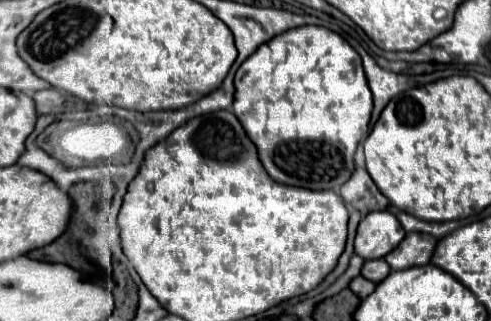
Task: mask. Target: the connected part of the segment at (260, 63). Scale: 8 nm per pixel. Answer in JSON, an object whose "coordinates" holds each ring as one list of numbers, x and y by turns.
{"coordinates":[[305,25,273,37,269,43,263,43,235,75,233,113,257,145,267,173,283,185,339,191,355,171,355,151,367,137,371,111,373,95,359,53,341,35,325,27]]}

